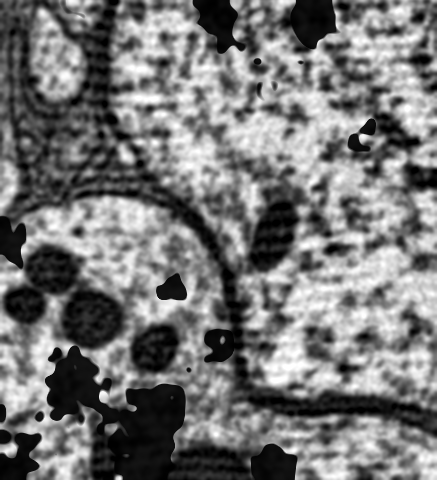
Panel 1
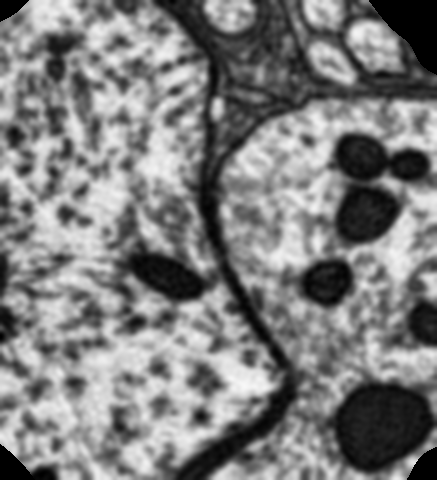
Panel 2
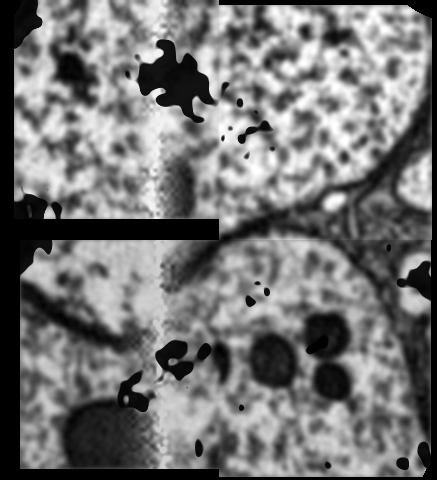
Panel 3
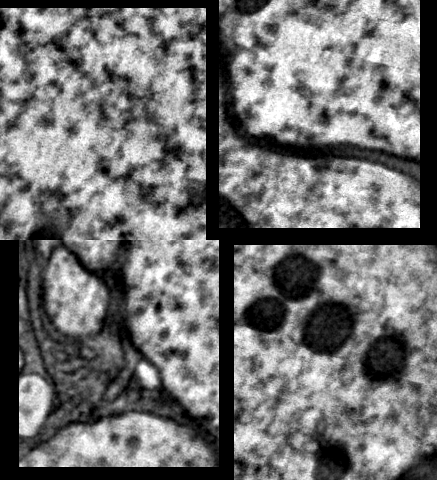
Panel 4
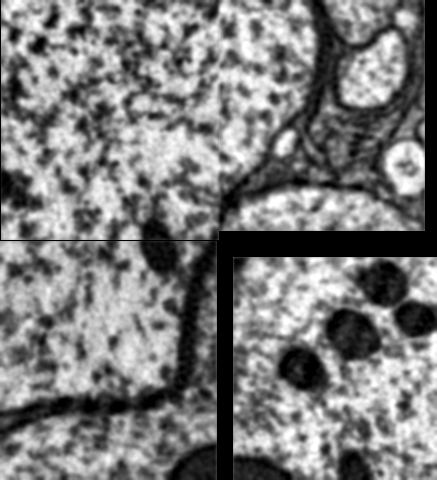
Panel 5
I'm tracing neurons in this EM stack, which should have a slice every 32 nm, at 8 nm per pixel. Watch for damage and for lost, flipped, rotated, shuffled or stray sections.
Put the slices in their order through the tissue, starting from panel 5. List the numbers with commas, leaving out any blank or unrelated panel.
5, 3, 4, 1, 2

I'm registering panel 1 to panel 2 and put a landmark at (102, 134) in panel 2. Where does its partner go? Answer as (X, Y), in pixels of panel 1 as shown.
(222, 89)

